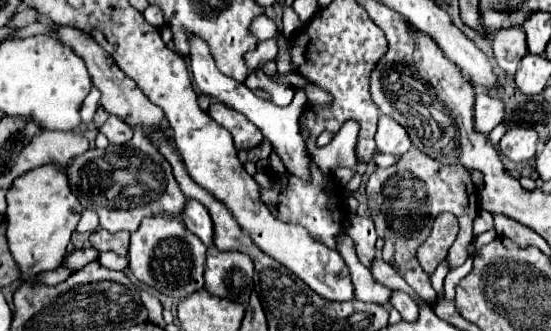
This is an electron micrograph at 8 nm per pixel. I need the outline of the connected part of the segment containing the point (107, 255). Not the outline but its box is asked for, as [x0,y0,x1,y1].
[97,252,129,270]

